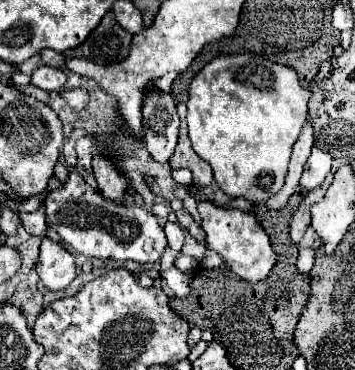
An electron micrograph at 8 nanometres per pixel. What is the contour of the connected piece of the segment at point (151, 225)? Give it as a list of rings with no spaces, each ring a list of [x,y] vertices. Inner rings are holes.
[[[71,168],[65,184],[45,198],[47,224],[77,252],[97,258],[117,258],[135,260],[141,264],[157,262],[165,250],[165,234],[157,224],[157,218],[143,210],[131,212],[131,208],[107,202],[101,194],[93,192],[81,178],[81,174]]]

